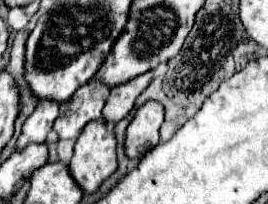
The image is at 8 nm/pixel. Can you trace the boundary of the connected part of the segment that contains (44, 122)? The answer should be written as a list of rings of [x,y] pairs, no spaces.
[[[44,100],[44,104],[38,104],[32,116],[22,126],[22,134],[16,142],[16,150],[22,150],[32,142],[42,144],[44,140],[48,140],[56,116],[58,116],[58,104],[48,104],[48,100]]]

